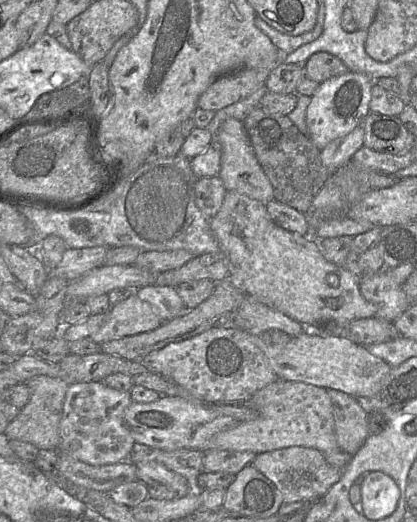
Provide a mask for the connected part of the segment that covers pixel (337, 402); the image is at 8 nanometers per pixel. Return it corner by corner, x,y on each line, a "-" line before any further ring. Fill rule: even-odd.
326,390
331,402
339,451
352,456
368,437
366,412
357,399
337,390

